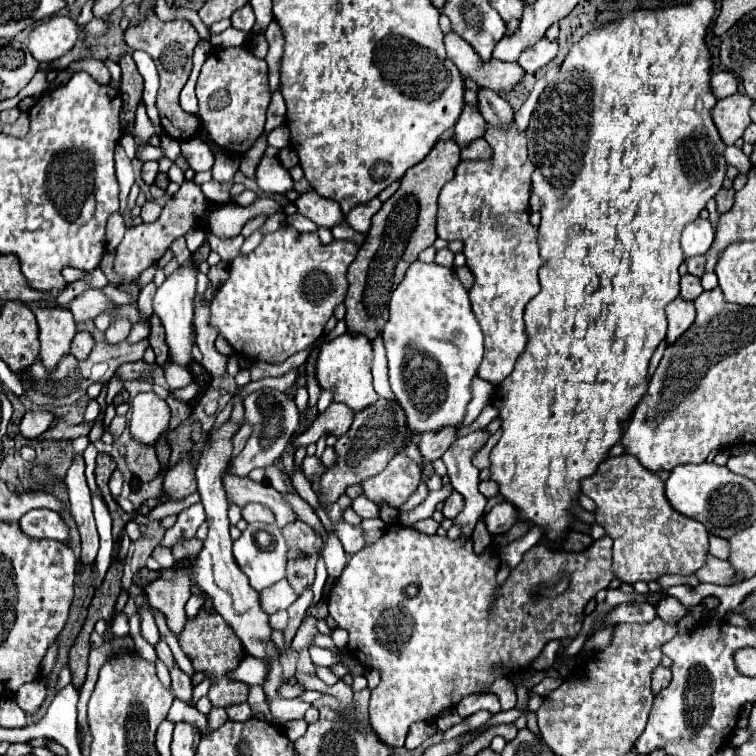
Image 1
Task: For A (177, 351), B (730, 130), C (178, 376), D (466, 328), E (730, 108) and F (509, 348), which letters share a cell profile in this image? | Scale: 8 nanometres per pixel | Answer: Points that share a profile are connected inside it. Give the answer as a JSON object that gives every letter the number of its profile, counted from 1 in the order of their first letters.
{"A":1,"B":2,"C":3,"D":4,"E":2,"F":5}

